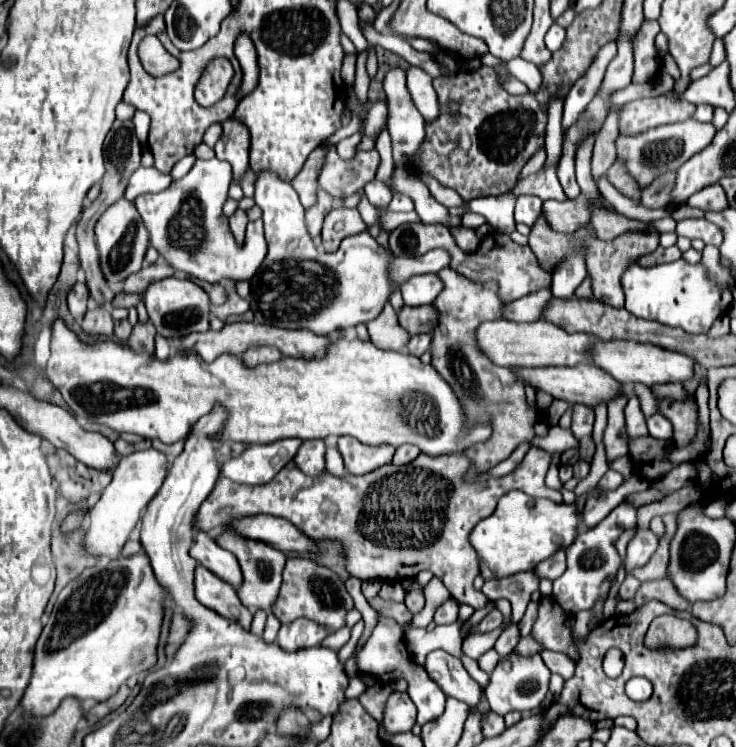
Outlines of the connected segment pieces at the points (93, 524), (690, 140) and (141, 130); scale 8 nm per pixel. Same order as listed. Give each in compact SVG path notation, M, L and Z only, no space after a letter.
M145 449L145 451L131 453L127 457L121 457L117 467L113 469L111 483L105 487L105 491L101 493L101 499L93 505L93 509L89 509L89 531L85 537L85 549L91 555L117 559L125 541L135 529L137 521L145 513L149 501L155 497L155 493L163 485L167 475L165 463L167 463L165 455L155 449Z
M687 119L681 123L655 127L655 129L649 129L645 133L633 135L633 137L621 135L617 139L617 157L625 161L629 173L637 179L637 183L641 187L647 187L657 175L671 171L671 169L679 169L687 159L691 159L695 153L699 153L703 147L707 147L711 143L713 135L715 135L715 127L711 123L703 125L701 121Z
M137 111L135 113L135 117L133 117L133 125L135 125L135 133L139 135L139 141L141 141L141 145L147 145L147 133L149 133L149 117L147 117L147 113L143 113L143 111Z

